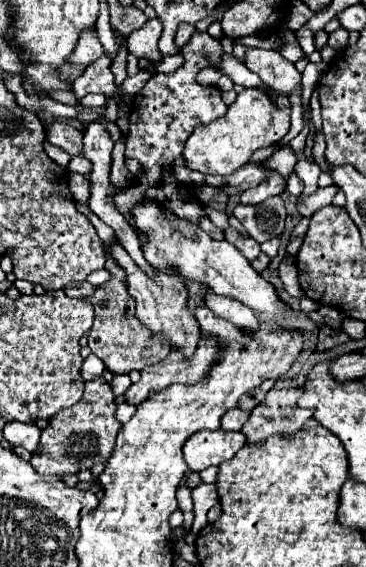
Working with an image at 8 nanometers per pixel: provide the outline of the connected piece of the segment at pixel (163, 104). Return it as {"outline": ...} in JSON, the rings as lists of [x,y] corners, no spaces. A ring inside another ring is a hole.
{"outline":[[[196,31],[192,35],[192,41],[188,41],[186,47],[188,47],[188,51],[182,51],[182,55],[186,57],[186,63],[170,75],[154,73],[132,101],[132,109],[128,115],[130,131],[128,131],[128,139],[126,139],[126,157],[138,159],[144,171],[130,187],[126,187],[126,189],[118,191],[118,195],[114,195],[114,203],[116,203],[118,211],[122,211],[126,215],[130,225],[132,225],[132,215],[130,215],[132,207],[136,207],[136,203],[142,203],[142,199],[146,199],[146,197],[156,199],[162,207],[170,209],[174,215],[188,219],[192,223],[198,223],[198,219],[206,215],[204,209],[196,201],[182,201],[178,197],[178,191],[184,187],[174,179],[172,163],[176,157],[182,155],[184,143],[192,135],[196,125],[210,123],[210,121],[222,117],[228,109],[222,101],[218,87],[206,87],[206,85],[196,83],[198,71],[204,67],[210,67],[212,59],[220,59],[222,45],[218,39],[212,39],[206,31],[204,33]],[[206,53],[210,55],[208,59],[204,59]]]}

